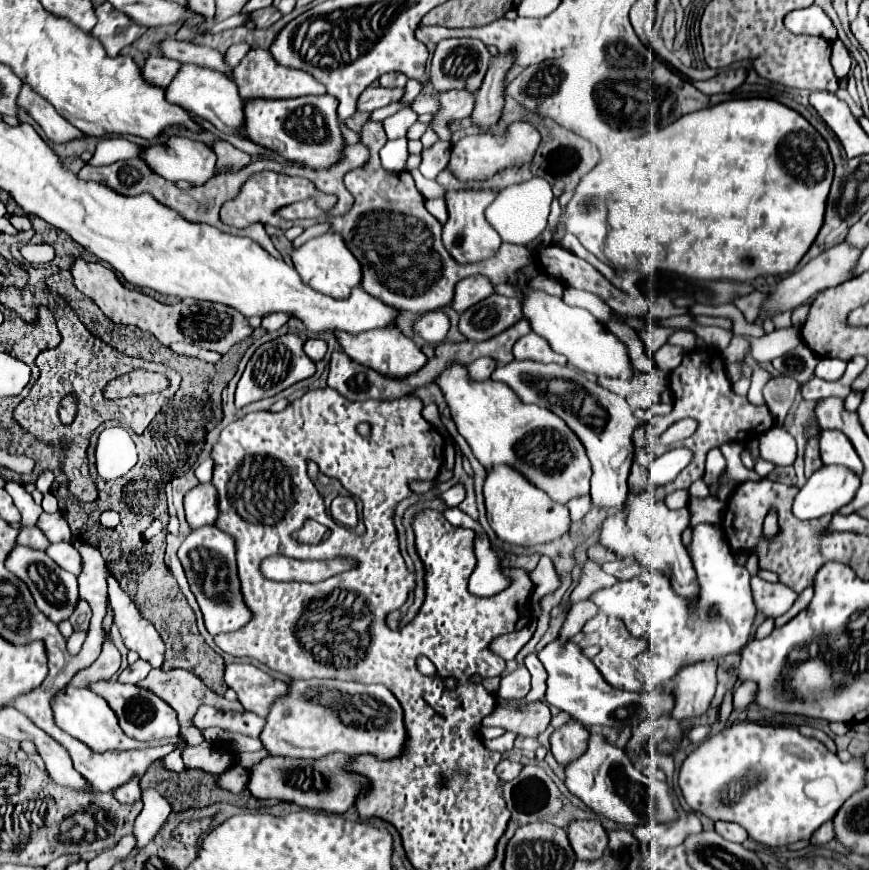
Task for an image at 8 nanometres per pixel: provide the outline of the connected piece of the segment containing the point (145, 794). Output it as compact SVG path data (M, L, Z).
M142 789L142 803L144 803L144 809L138 815L134 825L136 849L144 847L146 843L150 843L150 839L154 839L156 831L160 831L160 827L164 825L166 817L172 811L170 805L154 789Z

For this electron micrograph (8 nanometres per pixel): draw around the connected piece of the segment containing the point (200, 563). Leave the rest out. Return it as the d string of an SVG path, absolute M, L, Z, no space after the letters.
M218 527L194 529L180 545L178 557L186 571L190 589L198 599L210 635L238 631L238 627L244 627L250 621L250 609L242 603L236 569L236 543L232 535L220 531Z

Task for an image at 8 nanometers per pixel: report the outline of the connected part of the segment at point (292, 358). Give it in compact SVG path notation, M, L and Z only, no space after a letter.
M286 333L274 341L268 341L264 345L260 345L256 349L256 353L250 357L244 373L242 373L242 379L238 383L238 389L236 389L236 407L242 409L244 405L250 405L254 401L260 401L260 399L266 399L266 397L272 397L284 389L288 389L290 385L302 381L302 379L308 379L316 373L316 365L314 361L304 353L304 341L294 335L294 333Z

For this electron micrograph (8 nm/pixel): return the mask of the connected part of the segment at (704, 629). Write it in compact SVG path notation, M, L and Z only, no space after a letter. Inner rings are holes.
M702 523L694 527L692 533L690 553L700 583L700 597L694 611L672 591L668 577L660 571L642 573L632 581L616 583L596 591L596 595L590 595L590 601L596 603L600 611L620 617L634 637L648 641L650 647L642 657L644 661L638 661L636 665L644 683L652 687L670 683L682 665L736 655L750 641L756 617L750 573L734 561L720 527Z

